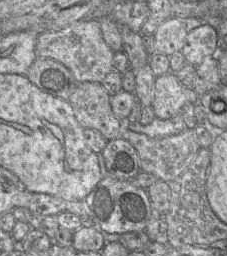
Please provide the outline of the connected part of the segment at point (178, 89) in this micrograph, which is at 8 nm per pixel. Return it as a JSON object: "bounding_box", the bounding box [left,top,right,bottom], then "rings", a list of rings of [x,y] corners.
{"bounding_box":[151,71,198,120],"rings":[[[171,71],[155,78],[155,95],[151,105],[156,118],[169,120],[186,103],[198,104],[198,95],[193,88],[179,83]]]}

